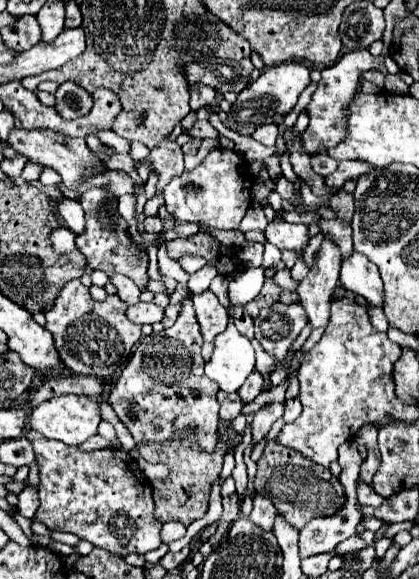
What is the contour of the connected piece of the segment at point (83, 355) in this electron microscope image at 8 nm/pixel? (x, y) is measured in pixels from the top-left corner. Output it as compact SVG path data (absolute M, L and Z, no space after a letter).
M78 279L66 283L60 291L54 307L46 311L46 329L54 337L54 345L62 357L62 365L76 375L94 375L98 379L110 379L130 359L130 353L142 337L140 325L126 319L126 303L118 295L108 295L106 301L92 299L88 287Z

